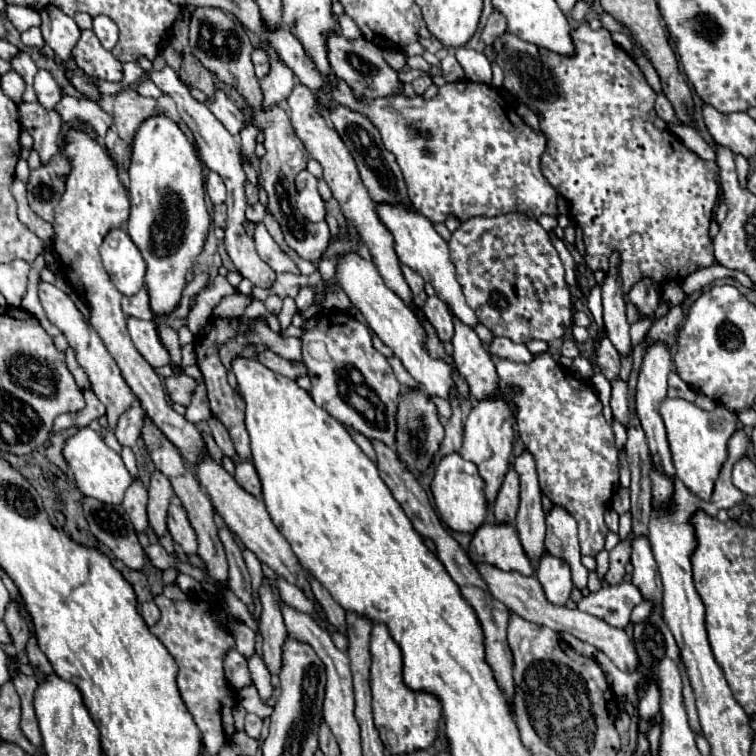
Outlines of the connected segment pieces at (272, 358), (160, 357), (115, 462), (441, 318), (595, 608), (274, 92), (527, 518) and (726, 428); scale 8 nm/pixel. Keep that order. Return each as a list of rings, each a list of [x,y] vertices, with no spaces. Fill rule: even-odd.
[[[271,350],[259,352],[259,354],[255,356],[255,360],[261,362],[263,366],[267,366],[269,370],[273,370],[273,372],[289,378],[289,380],[297,380],[297,378],[301,378],[301,376],[307,374],[307,368],[303,366],[303,362],[299,362],[299,360],[285,360],[285,358],[277,356],[277,354],[271,352]]]
[[[129,316],[127,318],[127,330],[129,330],[129,336],[131,336],[135,348],[139,350],[139,354],[153,368],[169,364],[169,352],[161,344],[153,320],[139,320],[139,318]]]
[[[89,426],[87,428],[79,428],[79,432],[75,436],[71,436],[65,444],[63,456],[67,460],[67,464],[71,466],[71,470],[75,472],[75,484],[77,488],[91,498],[97,498],[103,504],[121,504],[123,502],[123,494],[125,490],[131,486],[133,478],[127,472],[121,456],[117,452],[113,452],[99,436],[97,432],[93,432]]]
[[[431,296],[431,298],[427,298],[427,302],[423,306],[423,312],[425,312],[427,320],[435,326],[439,338],[443,342],[451,342],[451,338],[453,338],[453,318],[451,318],[445,302],[439,300],[437,296]]]
[[[621,582],[609,588],[601,588],[595,594],[585,596],[577,608],[605,620],[615,628],[625,628],[629,624],[631,610],[643,602],[641,590],[633,582]]]
[[[263,42],[263,50],[269,54],[271,58],[271,72],[259,80],[261,90],[263,90],[263,110],[269,110],[275,104],[281,104],[287,100],[287,96],[291,94],[293,86],[295,86],[295,74],[291,72],[289,66],[285,66],[281,62],[281,58],[277,56],[277,52]]]
[[[527,450],[519,458],[515,458],[515,470],[521,476],[521,506],[515,526],[519,530],[519,538],[527,556],[537,564],[537,560],[545,552],[545,514],[541,508],[541,490],[535,462]]]
[[[665,398],[659,414],[667,428],[667,438],[673,454],[673,464],[679,480],[701,500],[711,500],[715,478],[723,462],[727,460],[727,440],[737,428],[737,416],[725,406],[717,406],[713,412],[705,412],[695,404],[681,398]]]

